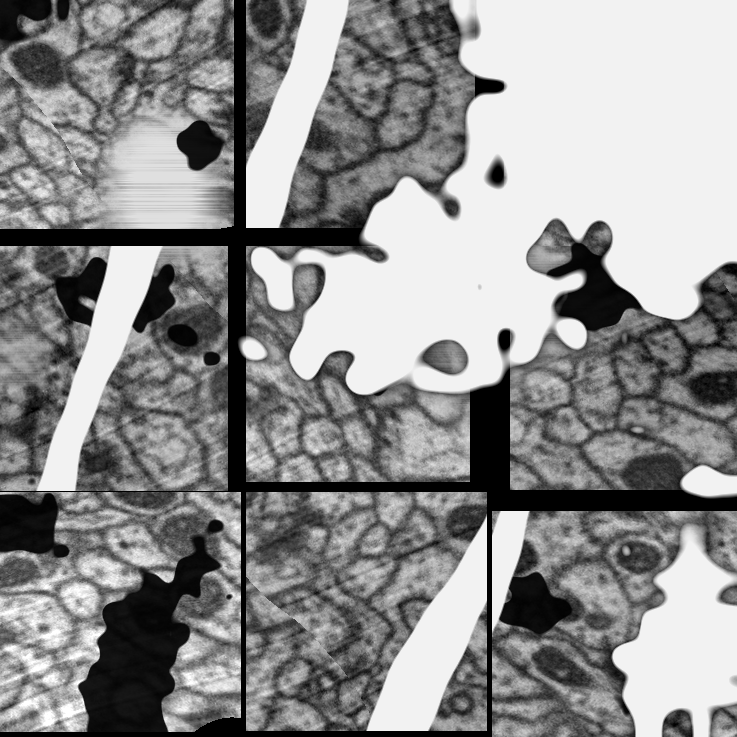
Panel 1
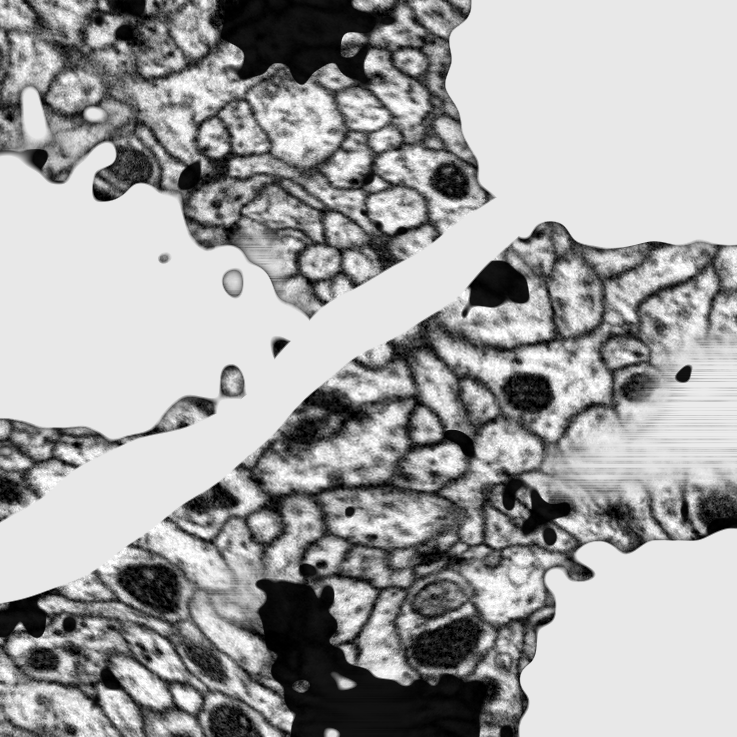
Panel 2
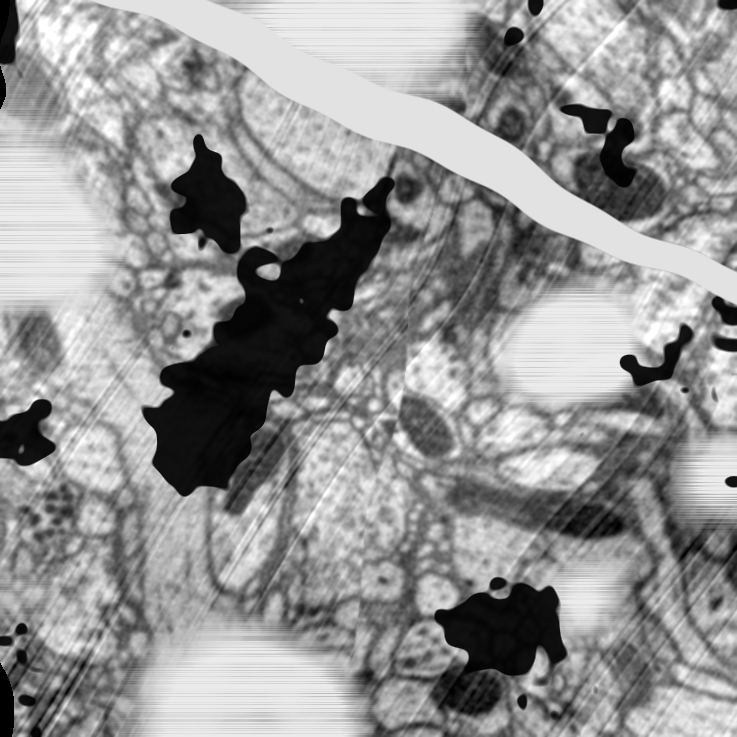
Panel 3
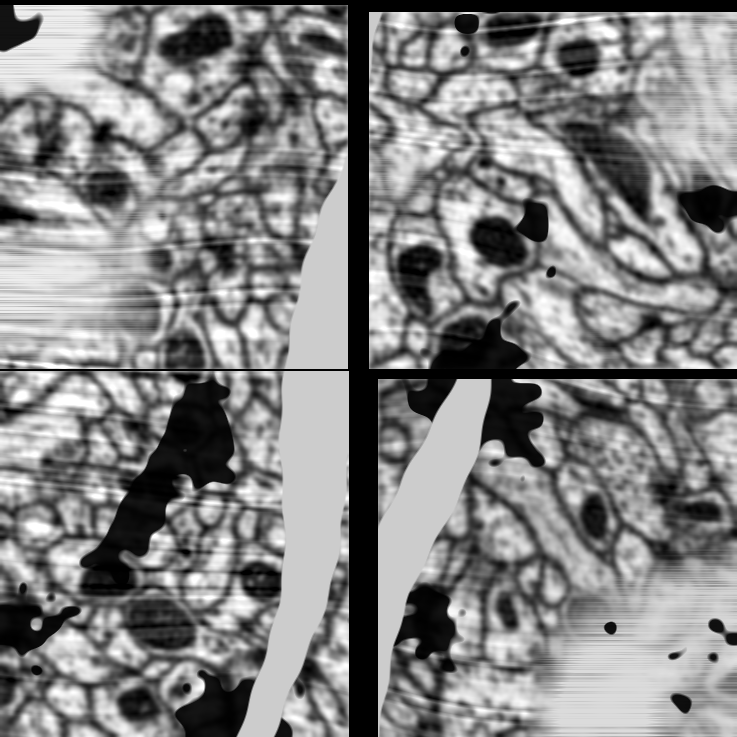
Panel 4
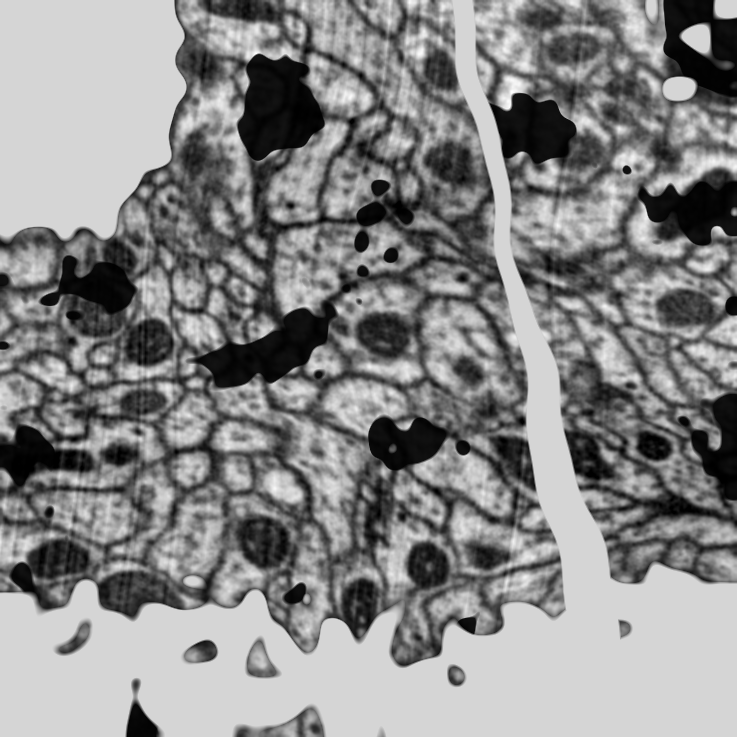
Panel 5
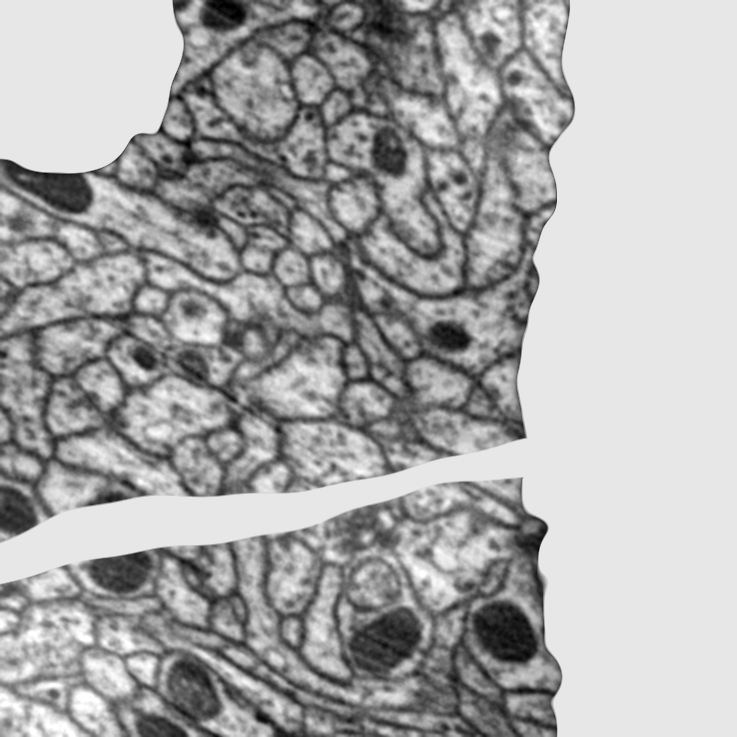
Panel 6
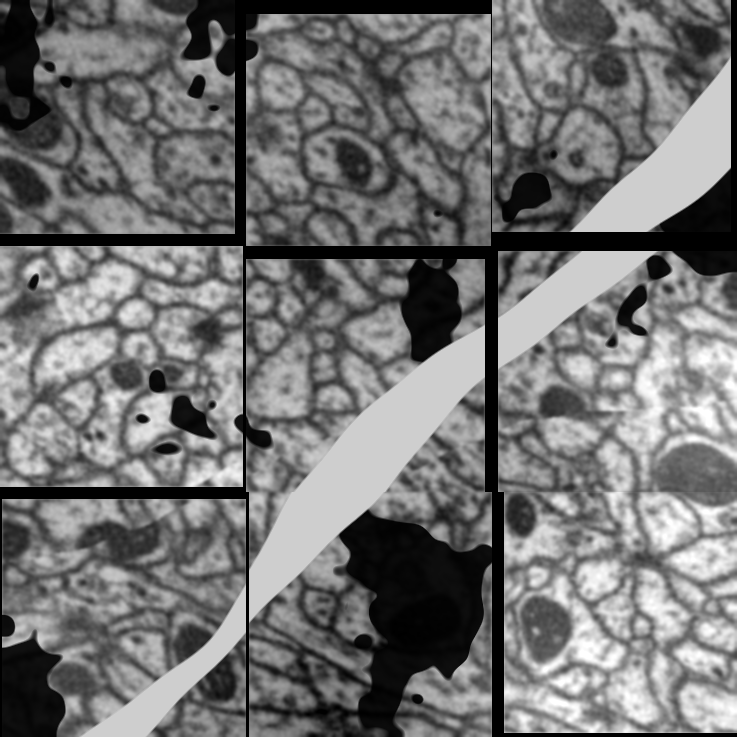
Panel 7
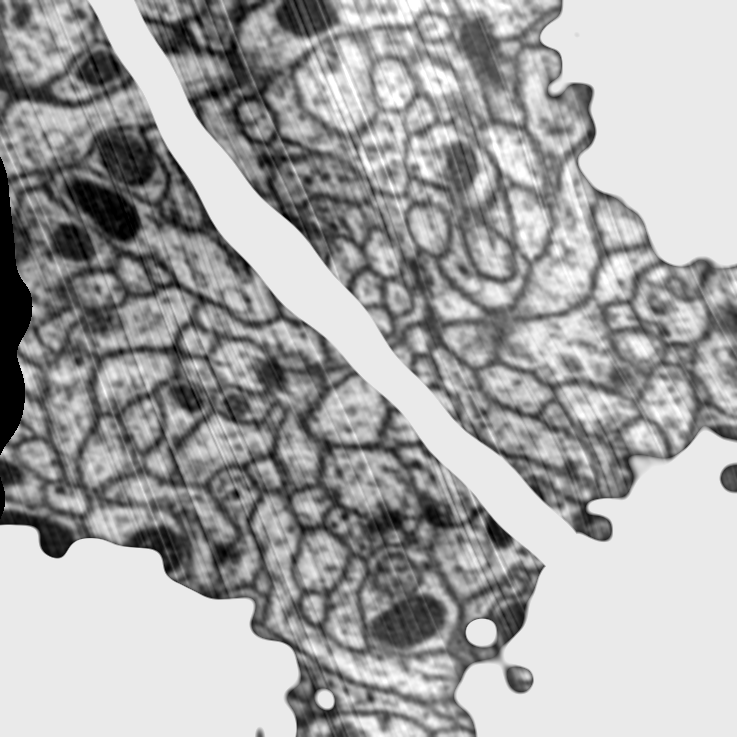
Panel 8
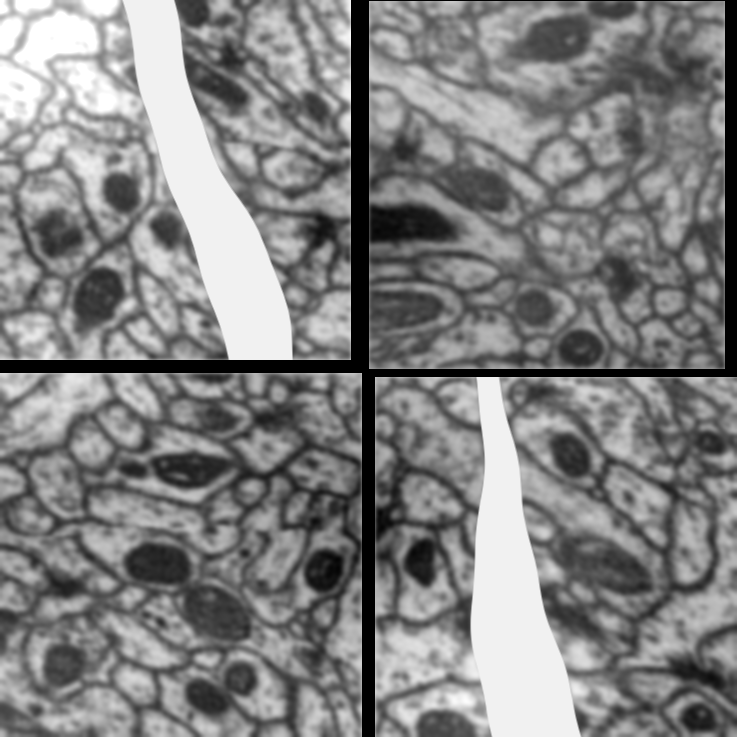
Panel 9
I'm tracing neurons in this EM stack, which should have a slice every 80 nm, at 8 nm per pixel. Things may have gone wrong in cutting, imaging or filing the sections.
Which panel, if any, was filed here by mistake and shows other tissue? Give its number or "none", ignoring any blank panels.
3

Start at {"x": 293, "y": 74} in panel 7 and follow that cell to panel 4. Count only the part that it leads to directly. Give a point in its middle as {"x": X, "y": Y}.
{"x": 336, "y": 121}

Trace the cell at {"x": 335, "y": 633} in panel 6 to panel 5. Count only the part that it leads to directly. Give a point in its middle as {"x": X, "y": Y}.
{"x": 314, "y": 628}

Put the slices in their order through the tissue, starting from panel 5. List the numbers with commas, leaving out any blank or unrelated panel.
5, 4, 9, 1, 2, 6, 8, 7

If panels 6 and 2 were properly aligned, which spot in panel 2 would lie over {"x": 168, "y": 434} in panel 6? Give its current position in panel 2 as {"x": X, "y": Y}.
{"x": 213, "y": 515}

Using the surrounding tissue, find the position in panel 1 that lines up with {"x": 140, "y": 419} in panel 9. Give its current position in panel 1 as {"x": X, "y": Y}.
{"x": 681, "y": 339}

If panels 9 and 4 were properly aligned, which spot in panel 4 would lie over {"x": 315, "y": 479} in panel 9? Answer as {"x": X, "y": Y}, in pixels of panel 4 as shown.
{"x": 267, "y": 501}

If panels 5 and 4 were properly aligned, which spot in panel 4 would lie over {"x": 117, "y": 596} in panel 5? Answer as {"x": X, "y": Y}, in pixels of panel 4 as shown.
{"x": 144, "y": 620}

